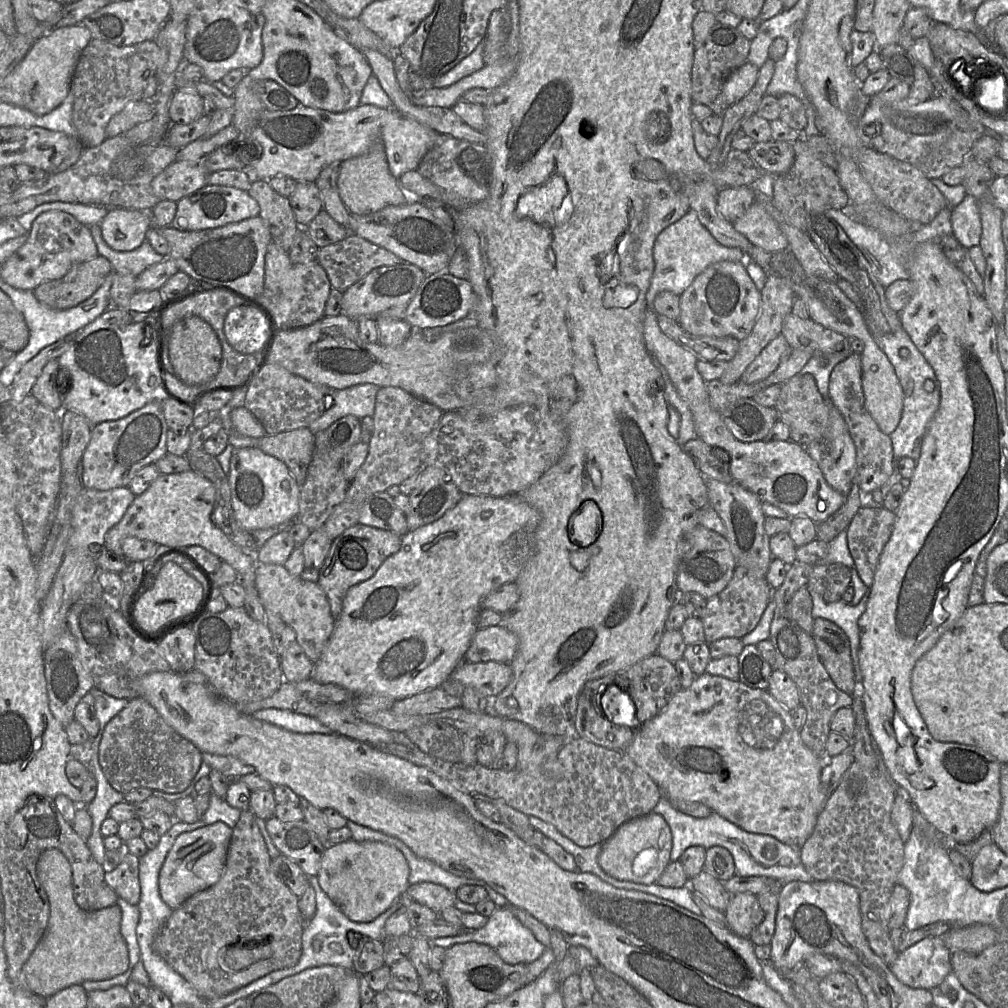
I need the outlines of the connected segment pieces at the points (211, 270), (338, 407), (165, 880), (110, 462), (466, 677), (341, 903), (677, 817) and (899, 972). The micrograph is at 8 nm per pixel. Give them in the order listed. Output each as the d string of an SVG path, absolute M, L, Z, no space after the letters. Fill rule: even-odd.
M258 215L221 227L182 231L171 226L156 228L168 242L168 255L189 277L210 285L225 285L257 299L264 290L265 257L272 236Z
M366 383L342 390L328 389L327 398L330 403L324 413L312 422L308 429L316 435L347 415L353 415L360 420L364 417L372 417L379 388L374 384Z
M224 822L180 834L159 873L159 892L172 909L178 909L193 895L209 889L222 877L233 829Z
M159 396L122 419L93 425L90 441L81 459L83 487L101 491L128 487L140 469L154 464L167 453L168 431Z
M463 660L439 687L449 695L460 698L466 687L474 688L485 697L496 697L508 686L512 677L513 670L509 663L471 663Z
M352 838L328 845L320 862L318 882L331 901L350 920L368 923L399 901L410 886L410 868L396 847L376 841L358 842Z
M663 796L652 812L660 814L670 827L672 835L670 862L679 860L683 852L690 846L702 846L706 850L713 846L722 846L731 853L735 864L735 875L737 876L768 877L780 883L815 881L806 871L801 861L799 849L770 835L746 832L716 812L712 812L706 818L695 818L676 810L670 804L669 798Z
M927 937L900 952L889 966L903 984L931 990L953 971L951 956L942 937Z

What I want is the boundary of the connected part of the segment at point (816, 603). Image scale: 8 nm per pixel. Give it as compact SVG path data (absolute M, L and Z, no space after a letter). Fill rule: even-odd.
M867 589L862 600L856 606L850 606L841 600L827 603L817 592L808 590L813 601L813 620L817 618L829 620L838 625L846 633L850 642L855 680L859 682L862 682L862 675L858 658L860 644L858 620L866 609L869 590Z

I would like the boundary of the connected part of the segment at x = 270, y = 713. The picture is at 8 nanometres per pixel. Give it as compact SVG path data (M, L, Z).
M266 708L255 712L252 716L258 720L277 725L292 732L321 734L334 733L328 726L322 724L316 718L290 710Z

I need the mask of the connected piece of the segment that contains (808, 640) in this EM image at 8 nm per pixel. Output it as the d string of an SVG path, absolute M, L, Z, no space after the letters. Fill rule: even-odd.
M795 562L787 567L783 583L772 593L775 611L768 640L776 653L773 670L785 672L795 682L800 694L800 705L807 713L806 722L800 729L801 739L817 757L826 759L826 742L831 732L831 719L837 710L852 708L853 697L836 687L818 656L812 635L802 630L788 612L788 604L793 594L801 587L806 587L812 567L811 564L801 562Z

